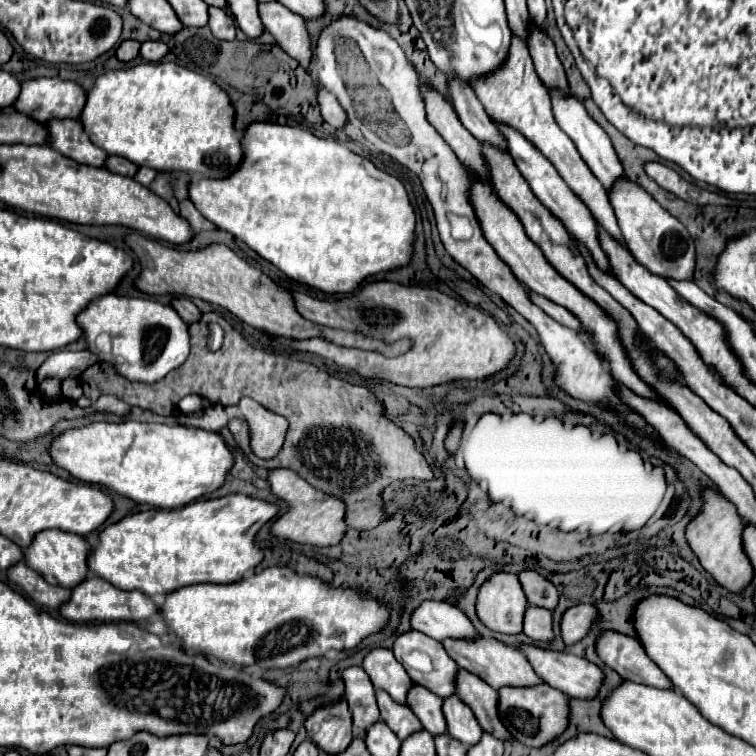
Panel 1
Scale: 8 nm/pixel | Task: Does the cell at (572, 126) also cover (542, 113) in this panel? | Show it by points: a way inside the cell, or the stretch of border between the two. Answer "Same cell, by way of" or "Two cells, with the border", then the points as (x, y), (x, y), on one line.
Two cells, with the border (549, 88), (552, 111), (556, 123), (570, 137), (578, 153), (584, 159), (585, 164), (592, 171), (593, 176), (596, 176), (596, 179), (607, 190)

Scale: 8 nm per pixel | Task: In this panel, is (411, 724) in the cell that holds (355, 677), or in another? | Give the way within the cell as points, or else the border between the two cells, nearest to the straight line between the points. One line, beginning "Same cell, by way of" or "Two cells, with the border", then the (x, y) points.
Two cells, with the border (375, 690), (375, 696), (379, 707), (379, 714), (381, 720)

